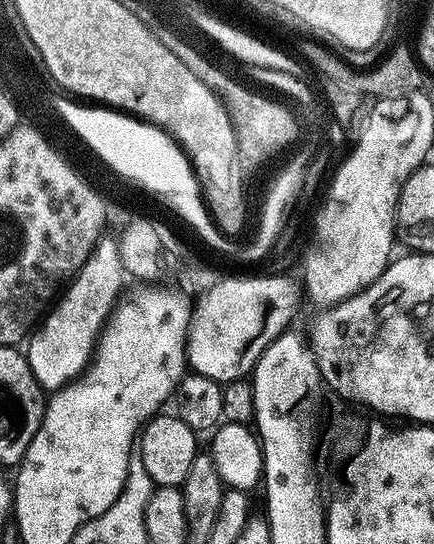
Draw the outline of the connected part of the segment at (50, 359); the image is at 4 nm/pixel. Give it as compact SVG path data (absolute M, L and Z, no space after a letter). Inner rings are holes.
M103 235L84 266L69 281L60 299L45 313L40 327L29 337L30 349L25 349L24 355L32 366L32 374L43 389L65 389L87 371L86 363L89 362L90 355L95 355L96 345L119 303L118 295L128 282L118 246L119 241L114 236Z

